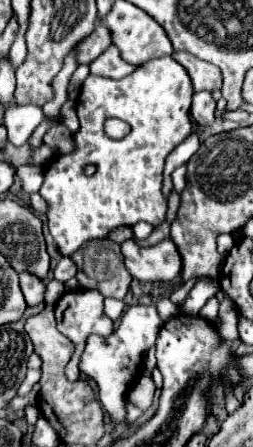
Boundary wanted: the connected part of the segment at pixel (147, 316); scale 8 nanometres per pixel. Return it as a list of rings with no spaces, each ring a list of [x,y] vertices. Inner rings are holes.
[[[154,303],[132,305],[124,313],[120,327],[110,337],[100,337],[100,335],[88,337],[88,343],[80,357],[80,371],[96,381],[96,385],[100,389],[100,397],[102,397],[100,403],[112,415],[114,423],[124,421],[124,415],[126,415],[124,397],[128,393],[128,387],[138,377],[138,371],[142,365],[142,355],[156,343],[156,335],[160,331],[160,327],[162,327],[162,321],[154,309]]]

